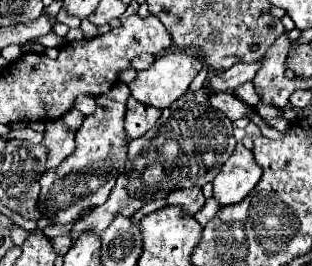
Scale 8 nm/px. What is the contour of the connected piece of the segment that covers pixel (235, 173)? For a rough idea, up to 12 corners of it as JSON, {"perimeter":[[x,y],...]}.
{"perimeter":[[243,142],[213,180],[221,206],[255,188],[263,168]]}

